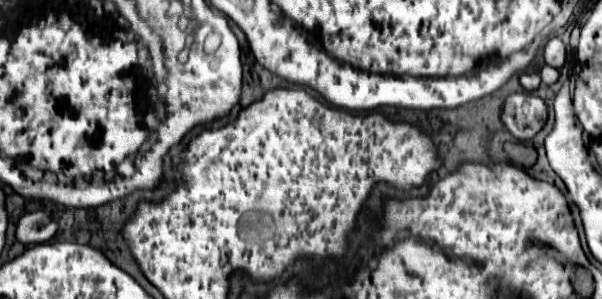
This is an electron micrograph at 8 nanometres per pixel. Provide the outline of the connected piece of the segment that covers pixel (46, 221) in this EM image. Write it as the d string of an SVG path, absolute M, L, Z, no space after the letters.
M32 212L26 214L18 220L18 228L16 228L16 238L22 244L42 244L48 242L58 230L56 220L46 214L46 212Z

